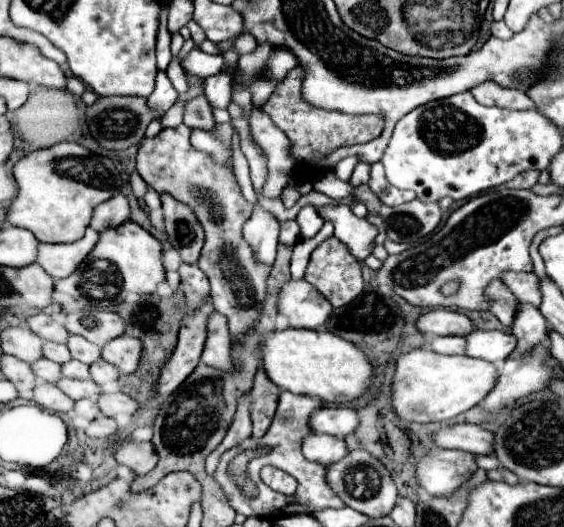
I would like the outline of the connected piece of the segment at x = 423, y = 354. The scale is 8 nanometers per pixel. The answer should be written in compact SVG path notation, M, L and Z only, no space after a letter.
M414 349L396 361L392 407L404 421L446 421L478 405L496 385L496 367L484 359L466 355L440 355L432 349Z

